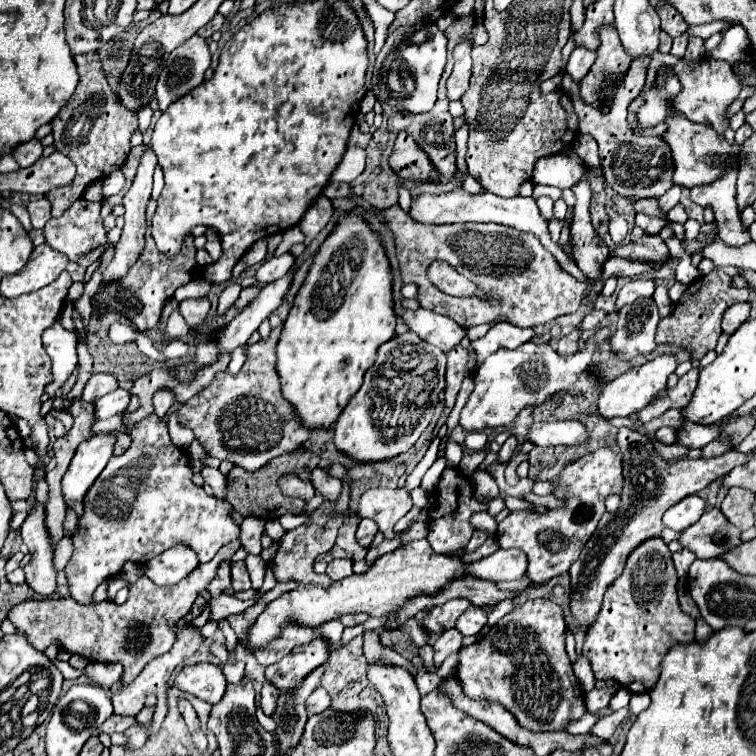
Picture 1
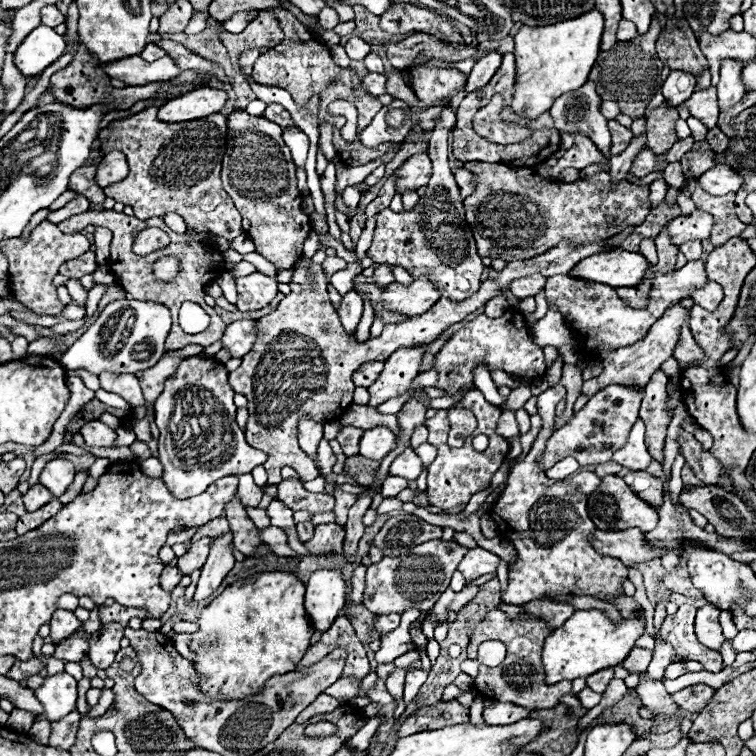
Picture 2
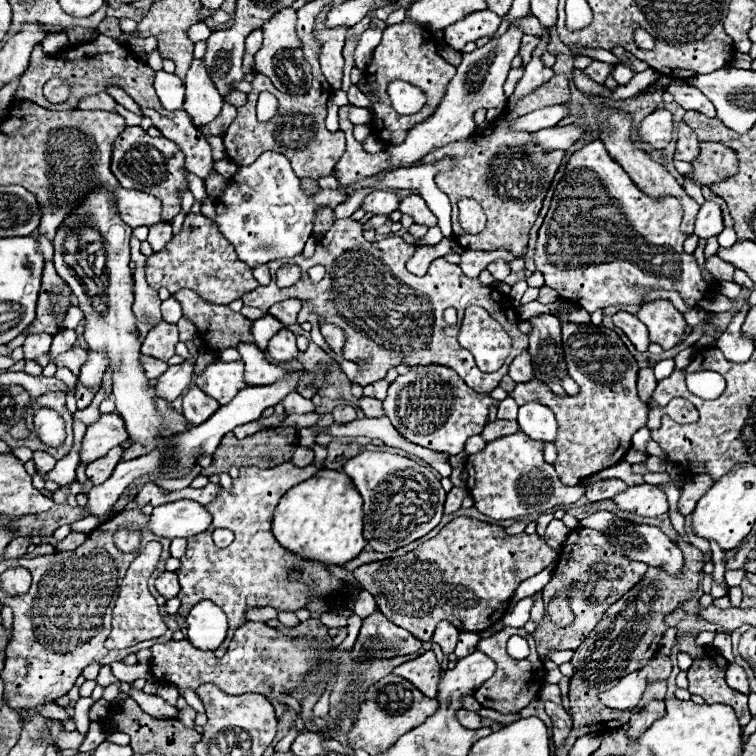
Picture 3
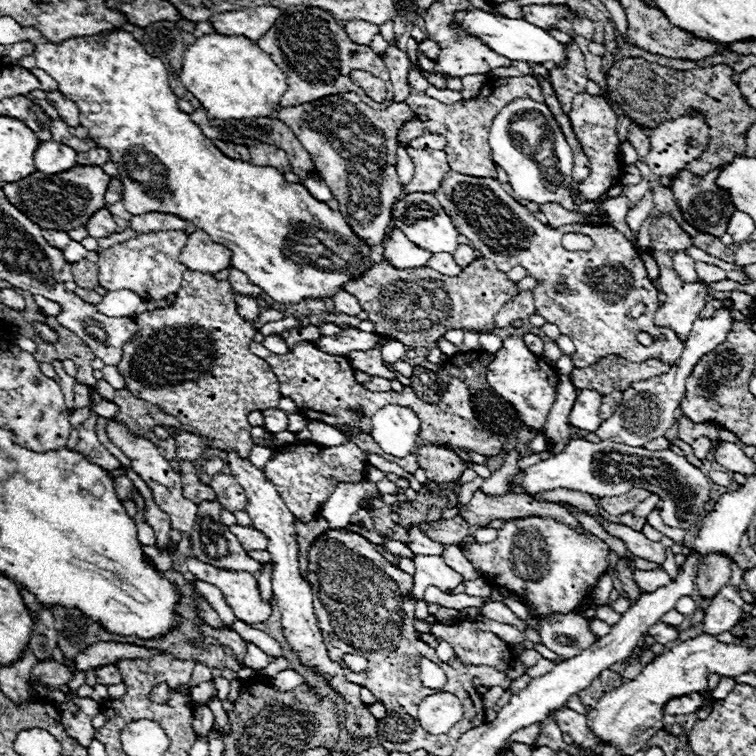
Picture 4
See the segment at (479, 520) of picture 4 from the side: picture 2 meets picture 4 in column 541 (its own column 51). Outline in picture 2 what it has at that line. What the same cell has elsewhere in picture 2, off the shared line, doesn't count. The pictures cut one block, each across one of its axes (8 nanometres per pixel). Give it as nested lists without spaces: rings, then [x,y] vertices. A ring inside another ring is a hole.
[[[54,498],[54,500],[52,500],[50,504],[46,504],[44,508],[36,510],[36,512],[26,512],[24,516],[20,516],[18,526],[16,526],[16,532],[22,536],[22,534],[38,528],[38,526],[44,524],[48,518],[52,518],[56,512],[60,512],[60,508],[62,508],[62,504]]]

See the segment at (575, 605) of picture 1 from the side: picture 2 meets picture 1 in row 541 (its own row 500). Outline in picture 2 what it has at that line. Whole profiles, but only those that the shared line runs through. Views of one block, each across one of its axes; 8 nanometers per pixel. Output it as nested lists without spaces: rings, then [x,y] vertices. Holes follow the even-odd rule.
[[[616,474],[604,476],[600,488],[590,494],[590,498],[588,498],[588,514],[592,516],[598,530],[608,530],[608,532],[616,532],[616,530],[624,530],[624,528],[640,528],[644,532],[650,532],[652,528],[658,526],[656,508],[652,508],[644,500],[640,500],[636,494],[632,494],[632,490]]]

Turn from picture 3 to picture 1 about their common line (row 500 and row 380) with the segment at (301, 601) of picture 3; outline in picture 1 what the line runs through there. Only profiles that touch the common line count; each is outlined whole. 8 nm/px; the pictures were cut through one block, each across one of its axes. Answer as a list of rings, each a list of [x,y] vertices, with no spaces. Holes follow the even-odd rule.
[[[282,326],[272,328],[268,340],[252,344],[248,348],[248,358],[236,376],[220,372],[204,390],[194,394],[176,410],[178,424],[190,428],[210,456],[230,460],[248,472],[256,472],[272,458],[300,448],[312,434],[298,426],[292,406],[280,392],[276,376],[276,344],[280,332]]]

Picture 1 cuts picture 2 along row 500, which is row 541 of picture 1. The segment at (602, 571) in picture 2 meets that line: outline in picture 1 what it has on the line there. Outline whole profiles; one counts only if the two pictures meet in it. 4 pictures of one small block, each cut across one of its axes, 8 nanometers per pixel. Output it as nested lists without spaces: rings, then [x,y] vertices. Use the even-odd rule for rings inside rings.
[[[600,448],[586,454],[578,462],[566,466],[554,480],[554,486],[564,486],[568,496],[560,508],[548,508],[546,512],[510,512],[496,532],[500,548],[520,548],[528,556],[526,576],[530,582],[550,582],[552,578],[568,572],[568,568],[580,556],[582,546],[588,542],[600,516],[606,512],[604,500],[610,494],[620,494],[622,488],[622,460],[610,448]]]

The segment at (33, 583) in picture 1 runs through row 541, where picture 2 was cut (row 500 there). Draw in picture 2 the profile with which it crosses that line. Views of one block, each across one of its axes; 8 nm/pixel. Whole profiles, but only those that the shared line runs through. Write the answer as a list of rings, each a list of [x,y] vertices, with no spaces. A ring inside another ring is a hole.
[[[36,482],[36,484],[22,496],[24,506],[26,506],[28,512],[34,512],[34,510],[42,508],[42,506],[48,504],[52,498],[54,498],[52,492],[48,492],[48,490],[46,490],[42,484],[38,484],[38,482]]]

